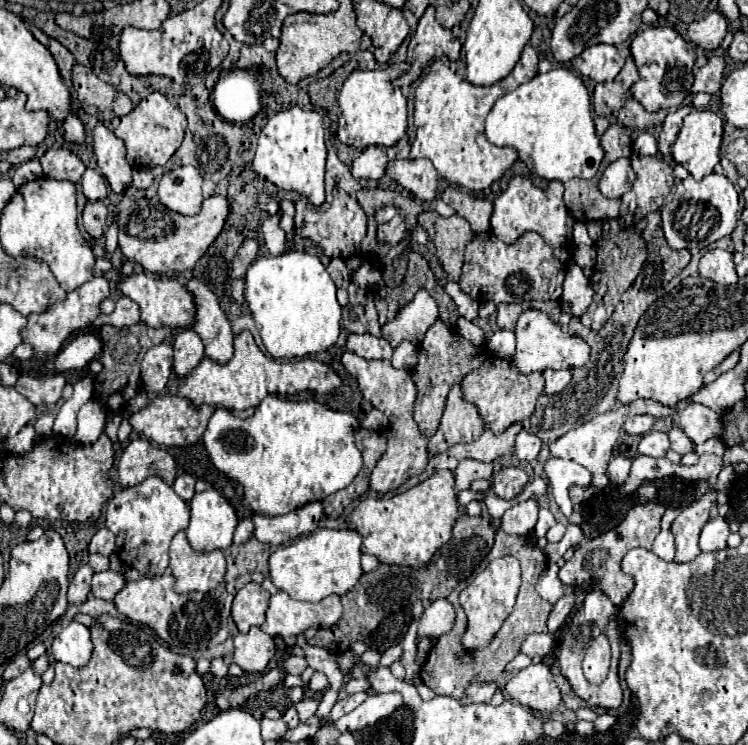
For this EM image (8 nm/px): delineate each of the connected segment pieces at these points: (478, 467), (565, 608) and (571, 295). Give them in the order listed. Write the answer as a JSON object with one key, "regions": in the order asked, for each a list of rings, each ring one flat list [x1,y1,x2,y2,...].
{"regions":[[[462,460,458,468,454,470,456,476,456,490,468,490,470,484,478,478,490,480,494,472,494,466,490,462,480,462,480,460]],[[566,592,566,594,554,604,554,608,552,608,552,612,550,612,550,618,548,618,548,630,550,630,550,632,556,632,556,630,560,628,562,620,566,620,566,616,568,616,570,610,574,608,574,604,576,604,574,592]],[[570,266,566,272,566,280,564,280,564,294,562,294,564,302,572,304,572,314,574,316,582,316,588,308,588,304,592,302,592,286,590,280,584,276,580,266]]]}

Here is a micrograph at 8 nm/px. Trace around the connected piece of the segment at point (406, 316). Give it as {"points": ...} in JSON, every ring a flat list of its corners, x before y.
{"points":[[420,290,414,300,396,314,392,322,386,322,382,326,382,338,386,338,394,348,402,340,418,346,424,340,426,330,436,322,436,318,438,306,434,298,426,290]]}

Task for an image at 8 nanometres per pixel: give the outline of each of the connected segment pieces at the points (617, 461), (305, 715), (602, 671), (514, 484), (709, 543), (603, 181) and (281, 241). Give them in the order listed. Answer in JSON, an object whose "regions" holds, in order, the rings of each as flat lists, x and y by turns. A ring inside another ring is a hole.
{"regions":[[[618,456,618,458,614,458,614,460,608,464,610,482,614,482,614,484,620,484,620,482,624,482,624,480,628,478,630,466,632,466,632,460,630,460,630,458,624,458,624,456]],[[304,698,304,700,300,700,298,704,294,704,294,708,296,708,298,716,300,716,300,722,304,722,304,720,308,720,308,718,316,712,318,700,314,700,314,698]],[[596,636,594,642,590,644,586,656,584,656,584,676,592,682,592,684,600,684,604,682,611,663,611,646,606,636]],[[502,468,492,478,492,490,504,500,516,498,528,484,528,474,520,468]],[[716,518,710,520,702,532,700,532,700,550,702,552,716,552,726,548,726,538,728,538,730,530,724,518]],[[618,158,614,160,600,178,600,192,608,198,620,198,628,188,632,186,636,174,632,172,630,158]],[[282,212,274,214,274,216,268,216,264,222,262,222,262,234,264,234,264,242,270,250,270,254,278,256,284,252,284,244,286,244,286,234,284,230,278,226,280,222,280,216]]]}

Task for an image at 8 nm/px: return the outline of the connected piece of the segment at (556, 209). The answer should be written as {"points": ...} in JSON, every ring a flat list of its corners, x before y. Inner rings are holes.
{"points":[[516,176,510,180,506,192,502,192,494,202,492,214,492,234,498,236,506,244,514,244,524,232,538,232,548,246,552,246,554,256,566,264,574,254,572,244,572,218,563,202,564,186,562,182,553,180,546,190,536,188,528,178]]}

